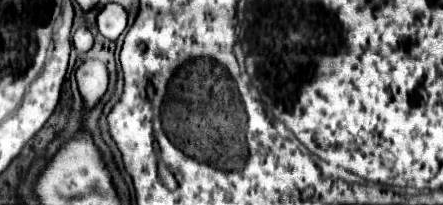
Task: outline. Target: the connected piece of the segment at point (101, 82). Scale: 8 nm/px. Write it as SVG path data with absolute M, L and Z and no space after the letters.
M96 58L84 60L76 70L76 82L78 82L78 90L84 98L84 104L88 108L92 108L104 96L104 92L108 88L106 64Z

